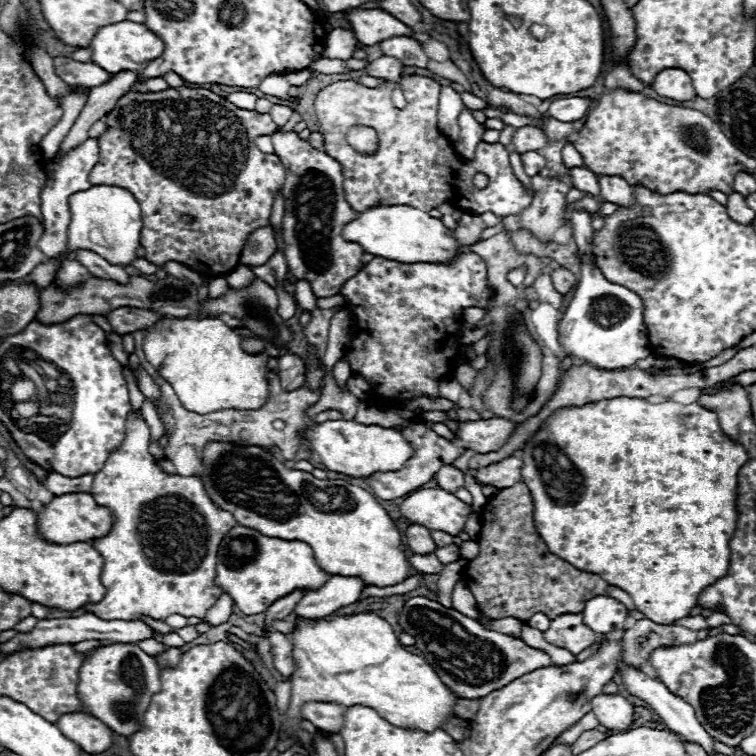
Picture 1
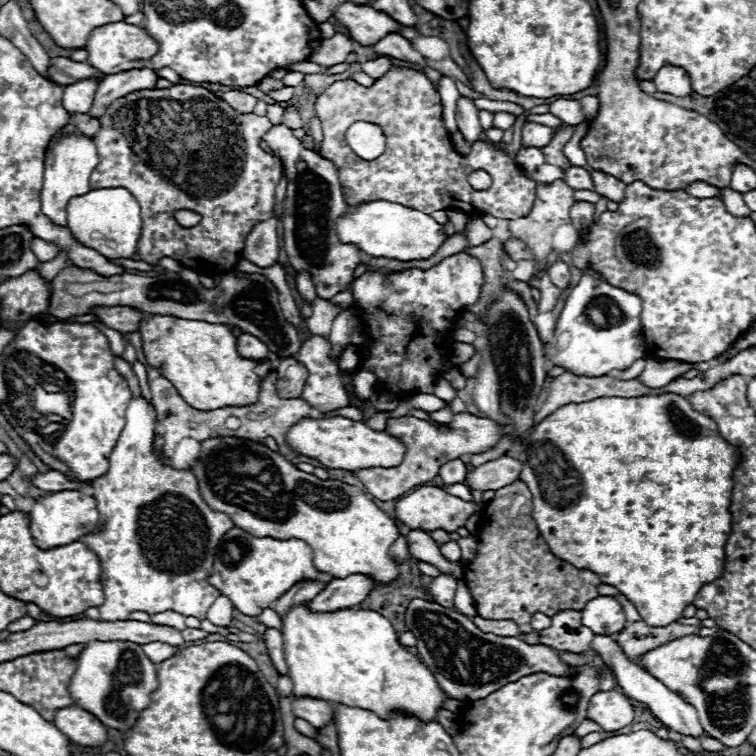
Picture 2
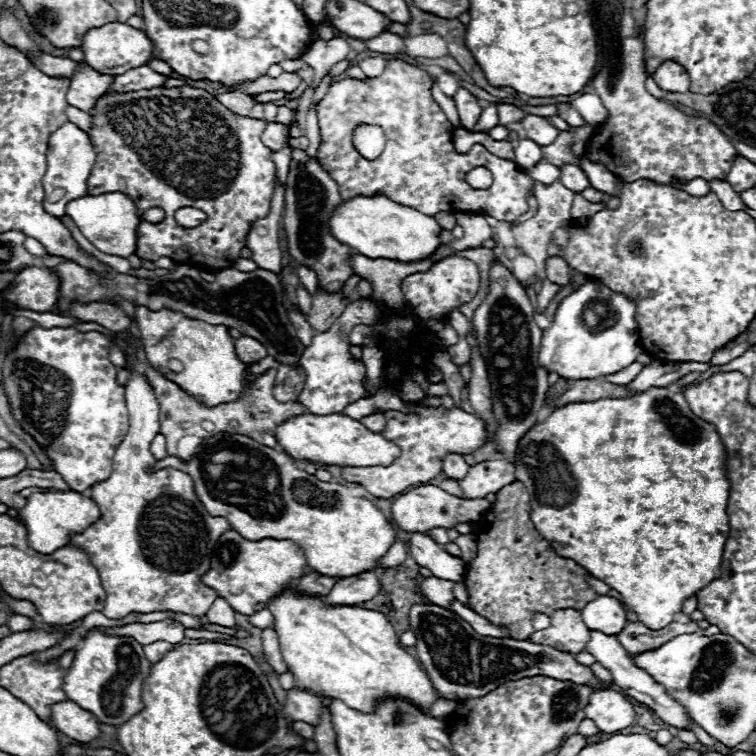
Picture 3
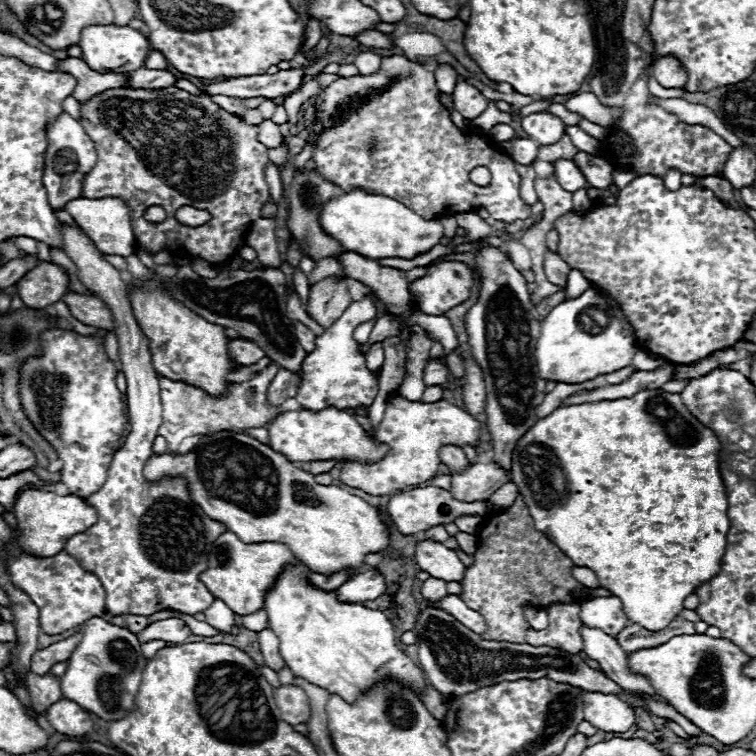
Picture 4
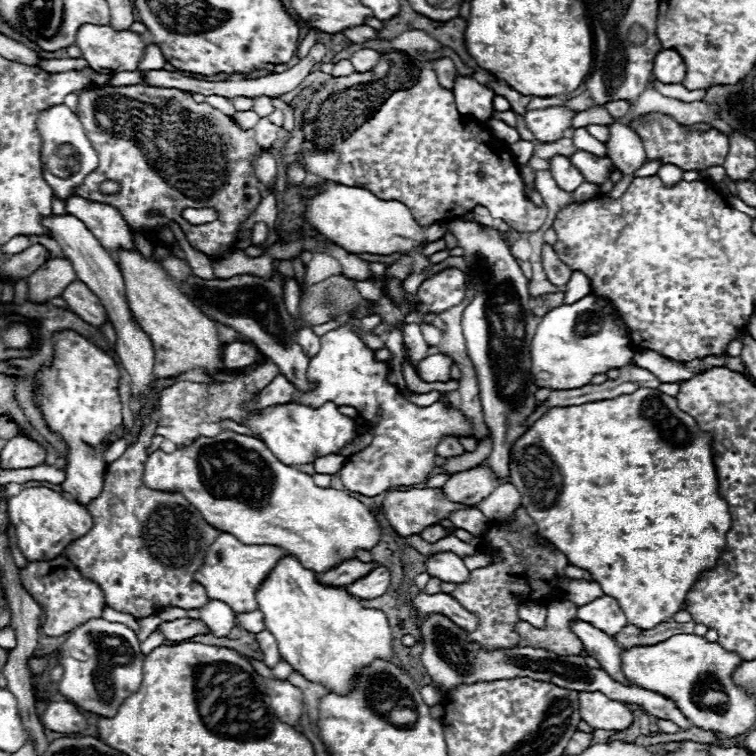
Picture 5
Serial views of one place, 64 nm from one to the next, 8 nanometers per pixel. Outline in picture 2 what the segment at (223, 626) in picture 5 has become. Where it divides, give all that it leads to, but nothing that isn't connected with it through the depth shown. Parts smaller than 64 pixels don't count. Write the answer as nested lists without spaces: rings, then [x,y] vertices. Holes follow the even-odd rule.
[[[218,596],[216,602],[212,604],[212,608],[208,610],[208,620],[214,624],[214,626],[228,626],[230,620],[232,620],[232,612],[234,612],[234,606],[232,602],[226,598],[226,596]]]

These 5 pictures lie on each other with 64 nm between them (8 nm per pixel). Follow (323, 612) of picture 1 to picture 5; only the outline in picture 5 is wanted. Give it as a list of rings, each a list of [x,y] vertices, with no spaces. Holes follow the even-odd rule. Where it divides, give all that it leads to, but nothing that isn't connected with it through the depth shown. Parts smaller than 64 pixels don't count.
[[[378,566],[372,572],[368,572],[368,576],[362,576],[360,580],[356,580],[344,588],[354,598],[372,600],[372,598],[382,596],[388,590],[388,586],[390,586],[390,572],[382,566]]]

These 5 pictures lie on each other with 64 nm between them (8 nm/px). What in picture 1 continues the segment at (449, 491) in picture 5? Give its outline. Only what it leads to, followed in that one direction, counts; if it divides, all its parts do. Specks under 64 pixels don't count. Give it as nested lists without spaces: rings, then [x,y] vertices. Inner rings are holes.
[[[512,456],[512,458],[498,462],[498,464],[476,470],[474,476],[482,484],[492,484],[496,488],[508,488],[508,486],[514,486],[516,482],[522,480],[520,470],[522,470],[522,460]]]

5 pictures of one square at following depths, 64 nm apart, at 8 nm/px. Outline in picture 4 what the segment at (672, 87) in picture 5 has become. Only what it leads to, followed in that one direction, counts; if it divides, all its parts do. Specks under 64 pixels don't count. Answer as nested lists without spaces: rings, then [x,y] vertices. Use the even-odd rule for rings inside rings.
[[[650,78],[648,80],[648,90],[656,96],[656,98],[676,98],[676,96],[680,96],[684,90],[674,90],[674,88],[664,88],[664,86],[660,86],[654,78]]]

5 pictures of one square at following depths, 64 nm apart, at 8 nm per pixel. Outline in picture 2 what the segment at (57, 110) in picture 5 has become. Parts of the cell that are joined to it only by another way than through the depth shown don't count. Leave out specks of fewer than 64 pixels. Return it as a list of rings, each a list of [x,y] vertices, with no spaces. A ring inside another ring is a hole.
[[[76,132],[62,138],[50,152],[46,152],[46,170],[44,170],[44,186],[40,192],[40,202],[44,208],[44,214],[56,224],[66,226],[68,224],[68,212],[66,204],[72,196],[86,194],[90,190],[90,174],[98,164],[98,152],[92,138]]]

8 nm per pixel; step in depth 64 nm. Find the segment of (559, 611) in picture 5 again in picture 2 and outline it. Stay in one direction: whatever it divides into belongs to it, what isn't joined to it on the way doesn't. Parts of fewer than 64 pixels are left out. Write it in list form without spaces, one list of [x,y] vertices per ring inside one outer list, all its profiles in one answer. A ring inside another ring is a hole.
[[[576,610],[558,612],[556,616],[552,616],[552,624],[544,632],[540,632],[542,644],[574,654],[586,652],[590,648],[592,638],[594,632],[582,624],[582,612]]]

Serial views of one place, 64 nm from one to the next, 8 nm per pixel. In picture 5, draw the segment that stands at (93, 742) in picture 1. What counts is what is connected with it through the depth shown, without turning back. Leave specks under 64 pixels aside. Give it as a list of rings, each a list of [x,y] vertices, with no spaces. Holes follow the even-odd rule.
[[[66,700],[50,702],[42,714],[42,722],[48,730],[64,734],[78,734],[88,726],[86,718],[78,712],[78,708]]]

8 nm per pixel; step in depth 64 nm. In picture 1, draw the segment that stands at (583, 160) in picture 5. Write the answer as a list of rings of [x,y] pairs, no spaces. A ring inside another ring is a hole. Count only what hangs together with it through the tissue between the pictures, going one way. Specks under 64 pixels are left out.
[[[598,176],[600,198],[618,206],[634,204],[634,186],[618,176]]]

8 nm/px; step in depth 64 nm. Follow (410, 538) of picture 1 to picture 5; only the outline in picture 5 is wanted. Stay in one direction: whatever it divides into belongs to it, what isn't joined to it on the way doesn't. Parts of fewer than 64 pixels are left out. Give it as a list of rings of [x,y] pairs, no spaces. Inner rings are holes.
[[[436,552],[426,558],[424,562],[426,572],[434,578],[440,578],[442,582],[454,582],[462,584],[468,578],[468,568],[464,566],[462,558],[456,556],[454,552]]]

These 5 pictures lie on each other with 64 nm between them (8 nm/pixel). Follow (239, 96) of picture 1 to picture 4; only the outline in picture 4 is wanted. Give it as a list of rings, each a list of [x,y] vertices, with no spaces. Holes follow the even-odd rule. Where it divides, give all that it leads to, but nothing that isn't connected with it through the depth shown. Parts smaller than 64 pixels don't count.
[[[214,96],[212,98],[220,108],[224,108],[226,112],[230,114],[236,114],[236,116],[244,116],[248,112],[248,108],[244,106],[244,100],[242,98],[232,98],[232,96]]]

